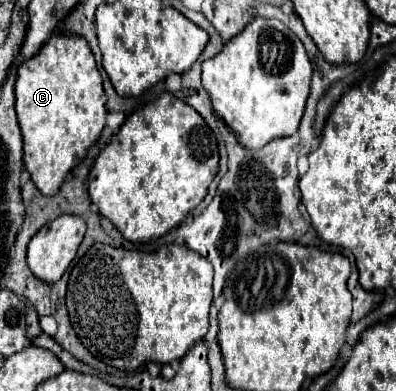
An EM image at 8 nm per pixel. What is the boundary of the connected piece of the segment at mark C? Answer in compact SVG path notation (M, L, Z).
M52 34L40 52L18 66L16 112L24 136L24 166L44 196L54 196L64 178L94 146L106 124L106 94L94 54L84 38Z

